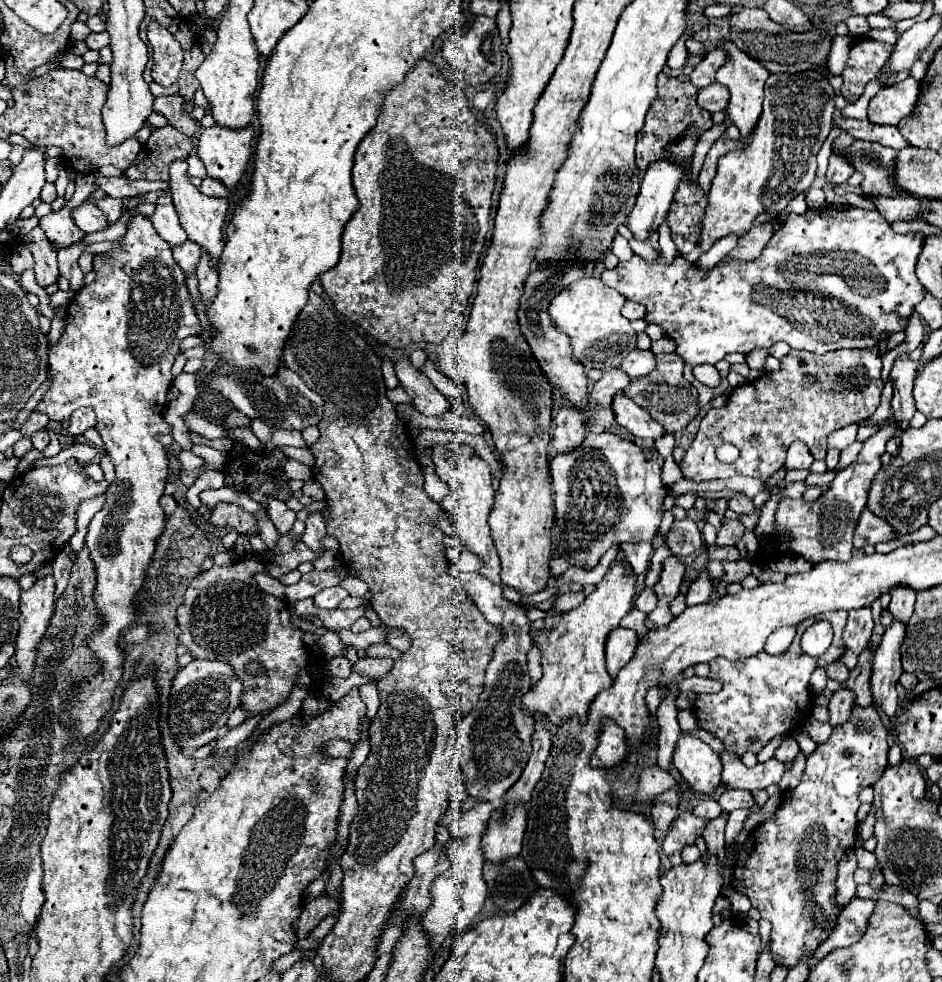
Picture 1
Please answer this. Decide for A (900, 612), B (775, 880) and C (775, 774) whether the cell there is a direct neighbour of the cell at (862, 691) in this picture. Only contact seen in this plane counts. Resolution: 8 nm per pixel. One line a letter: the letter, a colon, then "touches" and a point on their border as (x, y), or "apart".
A: apart
B: touches (862, 706)
C: apart

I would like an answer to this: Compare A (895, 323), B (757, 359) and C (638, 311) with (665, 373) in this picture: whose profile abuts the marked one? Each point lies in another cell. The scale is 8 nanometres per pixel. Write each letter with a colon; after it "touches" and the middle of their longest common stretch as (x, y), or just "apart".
A: touches (688, 380)
B: apart
C: apart

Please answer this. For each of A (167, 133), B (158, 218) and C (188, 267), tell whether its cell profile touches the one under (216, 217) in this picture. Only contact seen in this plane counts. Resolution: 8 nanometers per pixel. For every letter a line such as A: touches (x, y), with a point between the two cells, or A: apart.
A: touches (171, 166)
B: touches (178, 217)
C: touches (195, 243)

